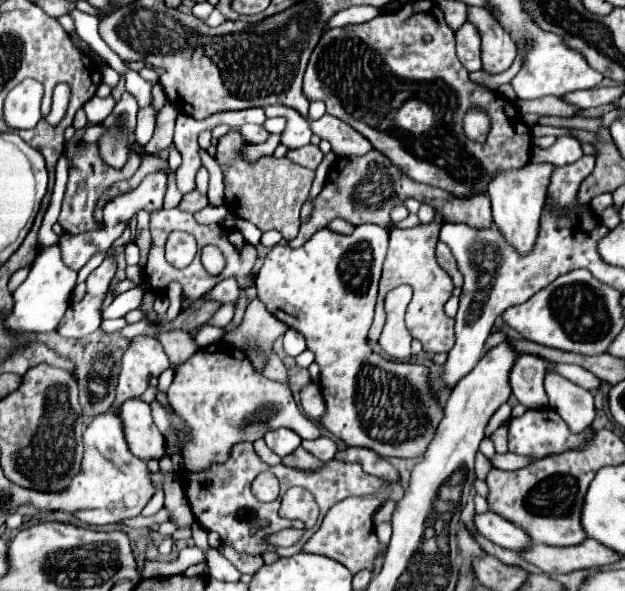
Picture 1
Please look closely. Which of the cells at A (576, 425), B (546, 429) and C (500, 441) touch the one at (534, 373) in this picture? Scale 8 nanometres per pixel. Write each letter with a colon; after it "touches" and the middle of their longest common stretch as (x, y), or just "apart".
A: touches (544, 389)
B: touches (537, 408)
C: apart

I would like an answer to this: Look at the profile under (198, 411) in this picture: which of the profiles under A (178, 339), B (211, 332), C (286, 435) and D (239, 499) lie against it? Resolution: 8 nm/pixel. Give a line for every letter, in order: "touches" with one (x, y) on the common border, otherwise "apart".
A: touches (190, 356)
B: touches (211, 343)
C: touches (283, 427)
D: touches (217, 463)

